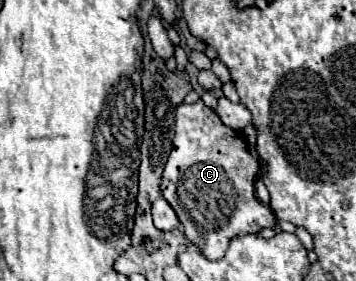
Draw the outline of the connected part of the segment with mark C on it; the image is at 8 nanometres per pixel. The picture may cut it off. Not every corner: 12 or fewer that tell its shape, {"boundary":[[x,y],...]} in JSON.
{"boundary":[[181,103],[161,193],[207,259],[275,227],[259,161]]}

